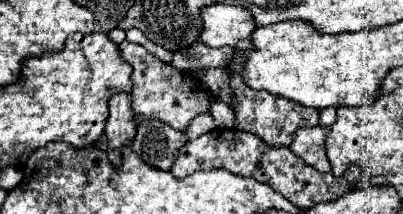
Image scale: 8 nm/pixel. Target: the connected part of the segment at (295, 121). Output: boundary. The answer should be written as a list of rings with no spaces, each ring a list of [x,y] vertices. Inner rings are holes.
[[[230,75],[232,77],[232,89],[238,99],[238,107],[234,107],[236,113],[236,129],[248,131],[258,135],[262,141],[274,147],[290,145],[292,135],[300,127],[316,127],[318,125],[318,111],[312,111],[310,107],[300,107],[300,103],[292,103],[290,99],[282,99],[278,95],[272,95],[268,91],[256,91],[250,89],[240,75]]]

